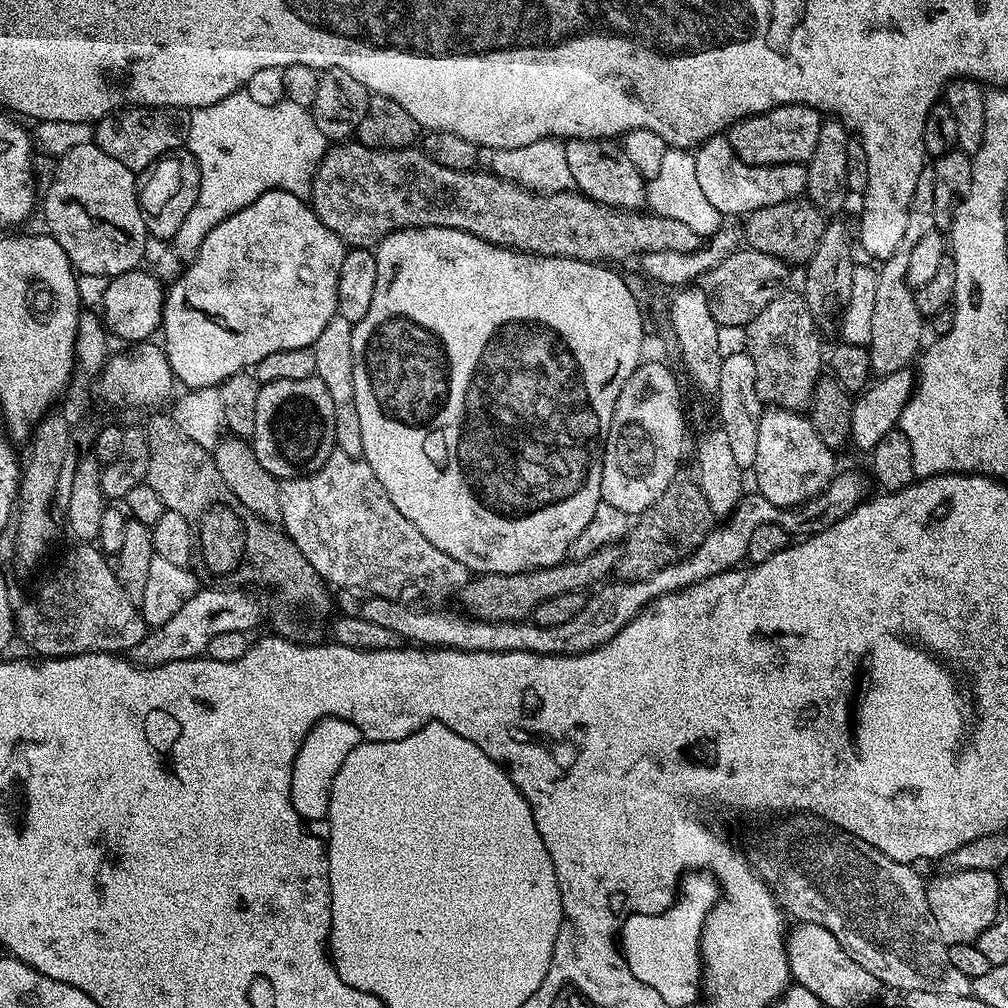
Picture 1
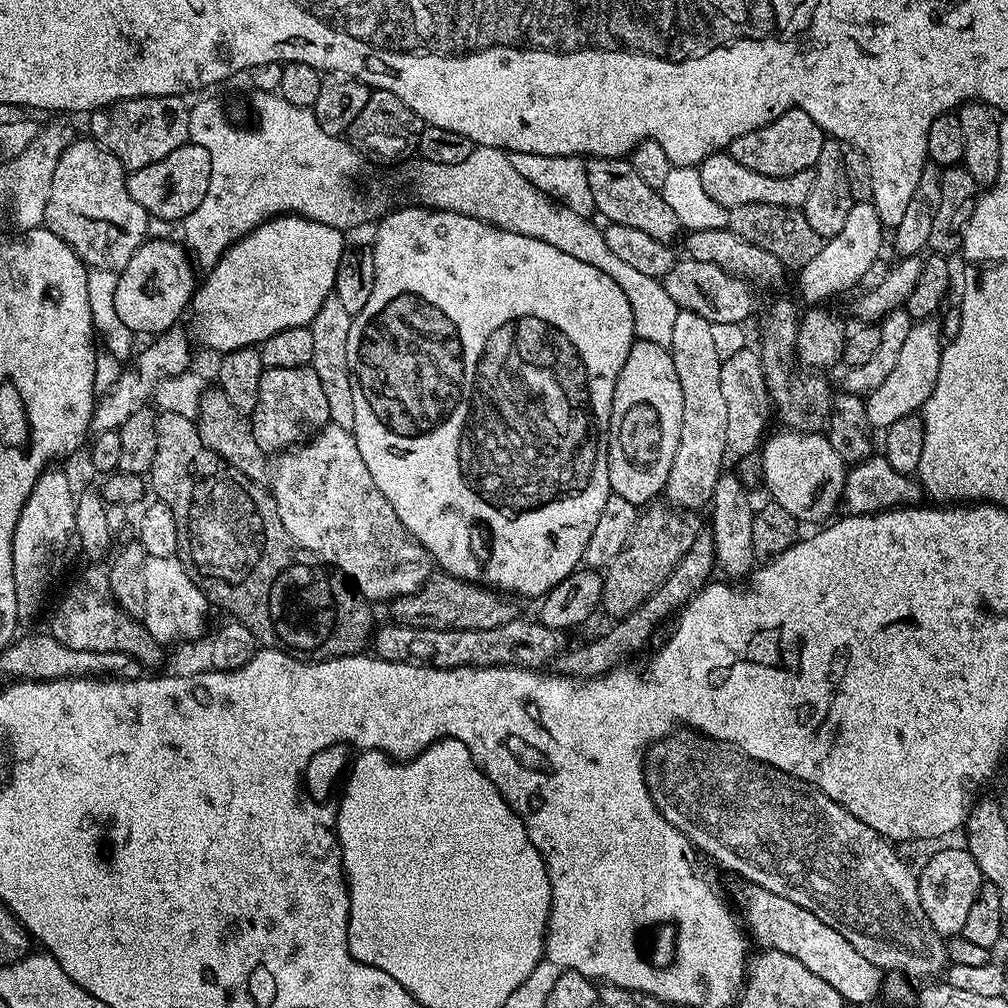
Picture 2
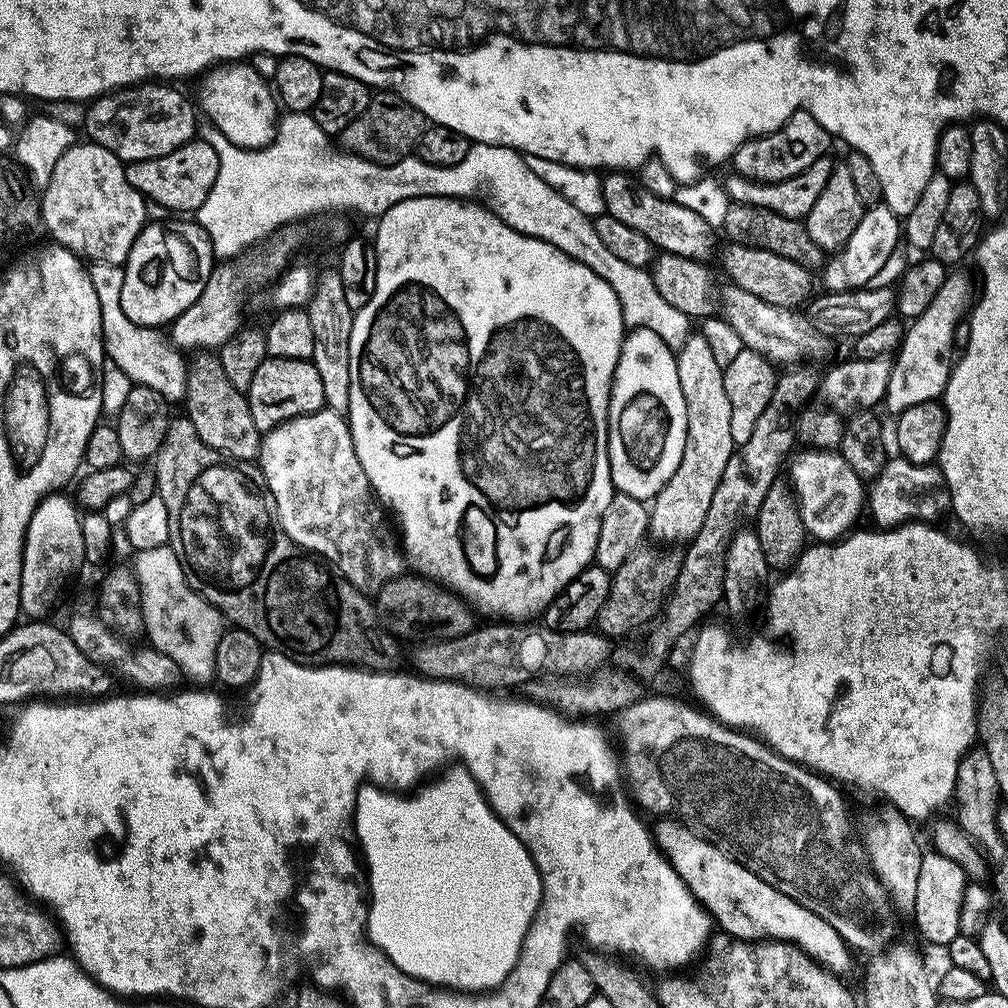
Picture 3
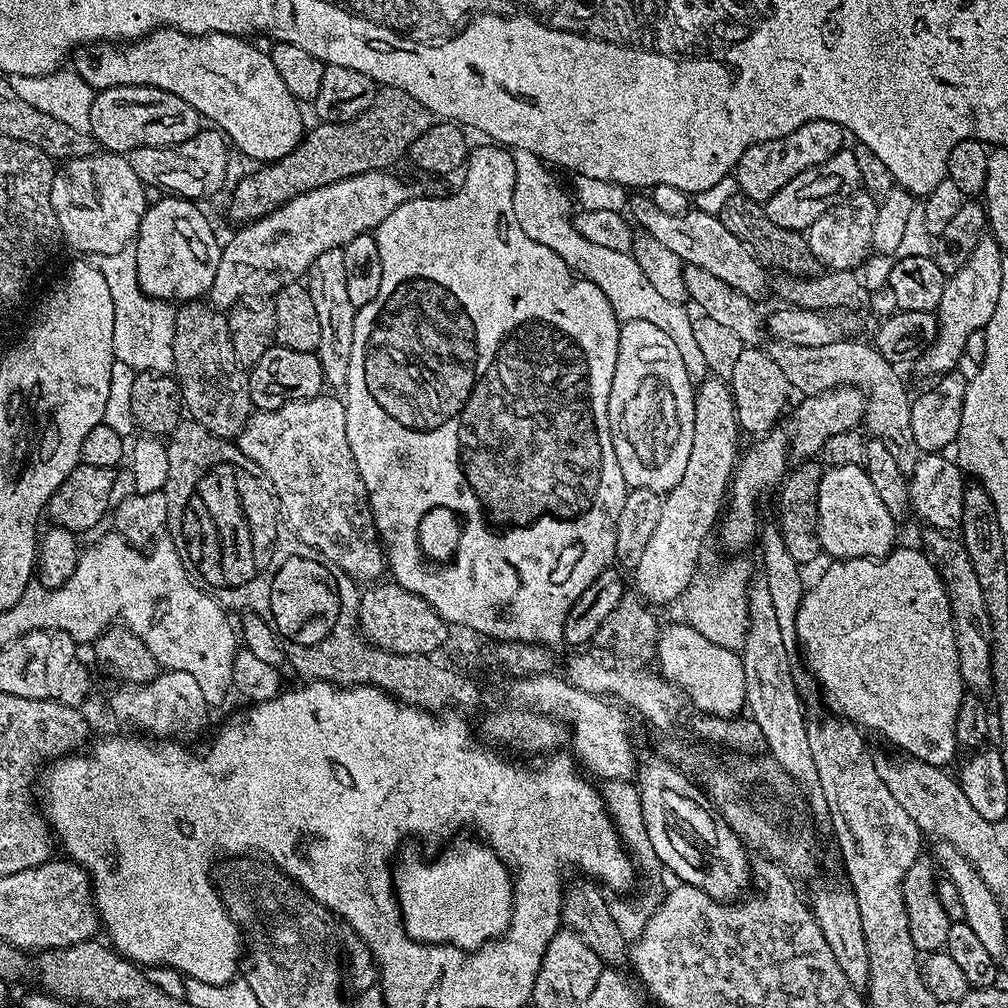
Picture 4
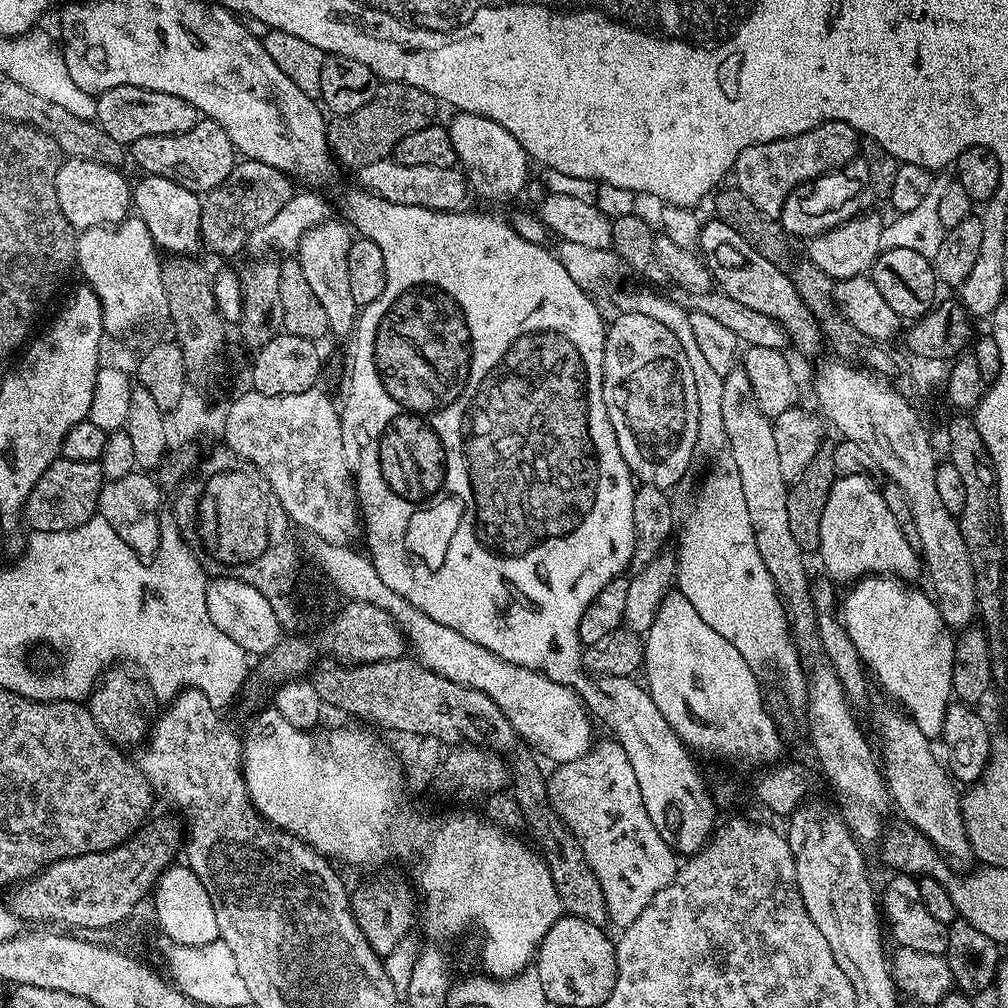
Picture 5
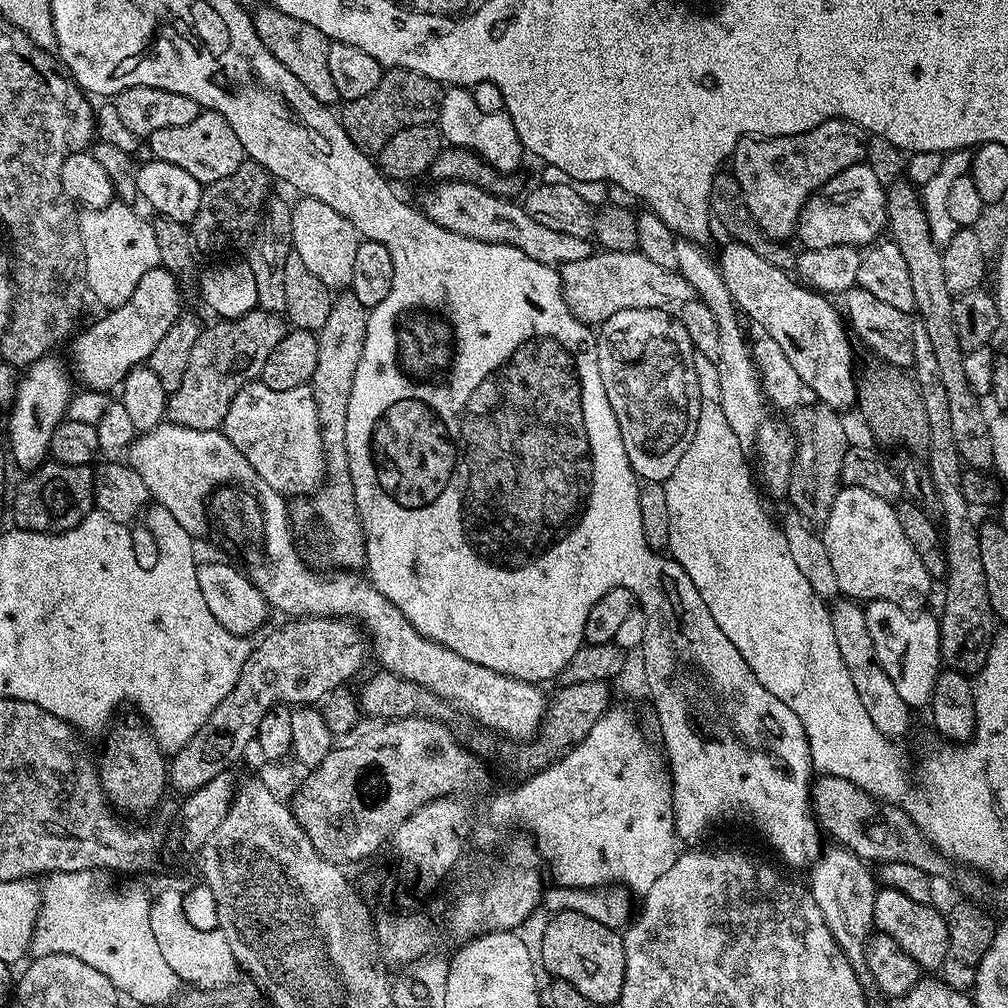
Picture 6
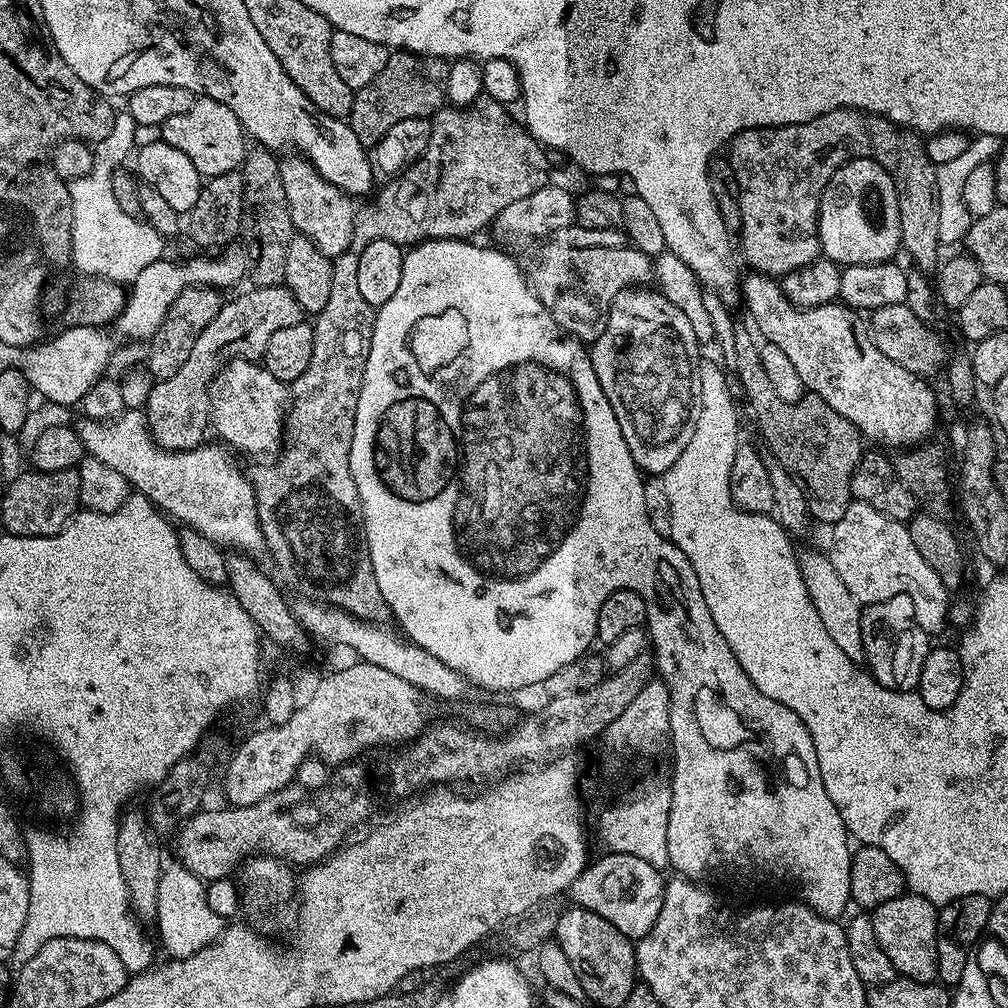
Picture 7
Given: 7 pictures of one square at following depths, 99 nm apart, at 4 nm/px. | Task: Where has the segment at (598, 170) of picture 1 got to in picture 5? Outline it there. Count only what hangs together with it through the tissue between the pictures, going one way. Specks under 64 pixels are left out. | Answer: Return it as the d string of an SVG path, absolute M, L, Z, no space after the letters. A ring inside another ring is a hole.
M712 218L708 224L701 227L698 237L698 252L702 257L702 263L709 272L715 287L725 292L734 302L742 302L742 306L750 306L750 310L762 310L762 314L768 314L788 331L791 347L800 352L812 356L819 348L822 348L820 327L810 314L810 310L798 298L798 290L794 290L794 282L774 266L774 262L762 258L742 234L730 230L721 220Z

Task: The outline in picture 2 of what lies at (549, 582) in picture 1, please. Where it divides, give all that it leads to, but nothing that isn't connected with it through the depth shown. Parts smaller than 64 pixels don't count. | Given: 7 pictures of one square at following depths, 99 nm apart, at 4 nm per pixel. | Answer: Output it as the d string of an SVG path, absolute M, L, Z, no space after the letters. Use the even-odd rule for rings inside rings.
M433 574L414 594L397 596L391 601L391 619L402 627L422 630L487 630L517 619L515 602L515 599L483 584L471 584L457 576Z

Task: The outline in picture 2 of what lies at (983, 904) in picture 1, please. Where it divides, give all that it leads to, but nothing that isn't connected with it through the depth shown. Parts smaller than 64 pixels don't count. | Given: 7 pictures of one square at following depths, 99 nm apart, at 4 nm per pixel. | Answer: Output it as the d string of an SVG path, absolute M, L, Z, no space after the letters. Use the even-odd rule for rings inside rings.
M967 847L944 848L936 852L924 864L924 869L918 872L920 886L920 901L922 910L926 910L926 918L930 918L930 926L938 935L945 938L955 938L961 935L963 926L969 917L971 907L975 905L980 888L986 883L980 872L978 862L974 862Z

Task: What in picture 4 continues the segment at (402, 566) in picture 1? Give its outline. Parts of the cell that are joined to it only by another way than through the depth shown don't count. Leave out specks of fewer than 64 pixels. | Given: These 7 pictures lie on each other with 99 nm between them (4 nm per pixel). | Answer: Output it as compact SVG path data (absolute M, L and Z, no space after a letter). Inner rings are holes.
M321 394L309 400L292 400L269 412L253 411L234 443L242 454L246 454L246 458L258 462L258 466L266 470L266 478L274 482L287 527L299 540L326 554L333 566L341 568L353 580L376 582L386 572L386 548L376 531L372 507L368 505L368 491L358 474L354 454L350 454L344 400L336 396L339 395Z

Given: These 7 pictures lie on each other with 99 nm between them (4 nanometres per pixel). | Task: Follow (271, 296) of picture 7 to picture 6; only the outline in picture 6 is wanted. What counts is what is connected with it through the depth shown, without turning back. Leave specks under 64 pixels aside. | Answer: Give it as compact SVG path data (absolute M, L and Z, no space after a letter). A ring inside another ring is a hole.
M255 310L232 320L217 319L201 331L194 350L190 350L190 363L182 386L167 397L166 416L173 424L181 424L194 430L217 430L223 425L226 410L234 394L243 386L257 379L270 358L270 350L282 342L286 324L275 312Z

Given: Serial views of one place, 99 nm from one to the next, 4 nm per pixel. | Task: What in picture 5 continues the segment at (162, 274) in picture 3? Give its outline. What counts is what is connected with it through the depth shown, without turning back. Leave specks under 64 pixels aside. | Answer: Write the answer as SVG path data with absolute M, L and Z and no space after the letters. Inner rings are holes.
M143 175L137 185L133 185L133 205L137 215L146 222L147 229L151 232L159 249L172 252L173 255L193 255L194 251L200 250L202 241L200 238L201 226L201 197L199 193L192 192L190 189L182 186L179 181L168 179L160 175Z

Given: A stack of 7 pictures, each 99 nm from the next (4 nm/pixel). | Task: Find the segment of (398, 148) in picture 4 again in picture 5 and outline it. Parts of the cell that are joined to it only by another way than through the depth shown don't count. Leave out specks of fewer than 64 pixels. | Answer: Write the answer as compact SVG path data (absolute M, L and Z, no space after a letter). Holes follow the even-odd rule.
M395 82L381 83L378 94L362 106L362 110L354 110L354 114L336 116L328 124L328 139L331 151L352 170L359 170L372 162L387 160L395 153L398 142L406 138L406 134L414 134L414 130L422 130L426 126L437 123L436 108L438 102L426 90L413 84ZM241 159L217 188L203 193L200 226L203 247L220 256L232 256L249 247L252 236L290 202L294 193L292 184L293 177L274 166L266 166L266 162Z

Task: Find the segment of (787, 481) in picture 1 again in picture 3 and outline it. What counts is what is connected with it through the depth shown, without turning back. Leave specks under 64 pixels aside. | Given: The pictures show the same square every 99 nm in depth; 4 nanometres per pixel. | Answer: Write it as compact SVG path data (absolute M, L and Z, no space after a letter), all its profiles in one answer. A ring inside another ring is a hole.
M804 450L804 453L794 460L791 461L793 464L790 483L796 493L796 501L800 503L802 522L809 537L816 542L835 542L849 535L857 527L856 519L859 518L860 511L864 512L866 508L865 481L861 480L858 474L854 474L854 470L850 470L850 466L836 450Z

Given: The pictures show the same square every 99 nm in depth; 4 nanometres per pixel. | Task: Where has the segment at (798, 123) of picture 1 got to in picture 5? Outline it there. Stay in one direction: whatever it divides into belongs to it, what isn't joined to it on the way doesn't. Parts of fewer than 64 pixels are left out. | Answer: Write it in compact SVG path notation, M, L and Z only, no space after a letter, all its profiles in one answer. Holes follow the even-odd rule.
M828 120L797 136L746 146L736 159L735 187L746 194L762 214L779 217L790 190L851 164L857 159L861 143L861 137L846 121Z

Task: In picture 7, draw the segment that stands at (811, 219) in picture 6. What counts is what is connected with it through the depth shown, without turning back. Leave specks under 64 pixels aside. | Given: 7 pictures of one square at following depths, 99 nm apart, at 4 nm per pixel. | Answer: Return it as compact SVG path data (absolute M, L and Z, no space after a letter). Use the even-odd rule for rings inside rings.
M871 155L858 156L854 160L848 160L842 165L831 178L824 188L824 193L820 196L820 213L818 214L818 238L820 239L820 250L823 259L832 260L835 264L847 266L850 264L883 264L891 261L892 256L897 251L901 251L900 243L900 227L898 226L898 194L896 193L896 178L893 173L888 172L882 166L878 166L878 162L872 159Z

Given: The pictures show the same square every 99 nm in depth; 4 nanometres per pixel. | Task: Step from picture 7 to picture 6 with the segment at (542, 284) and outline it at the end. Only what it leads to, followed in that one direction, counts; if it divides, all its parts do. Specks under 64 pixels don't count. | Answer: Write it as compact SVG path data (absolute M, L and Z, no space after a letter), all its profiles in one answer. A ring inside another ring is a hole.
M638 250L635 252L593 251L592 256L559 265L564 301L574 315L589 326L599 326L618 310L663 308L679 310L696 299L694 286L676 268L658 266Z

